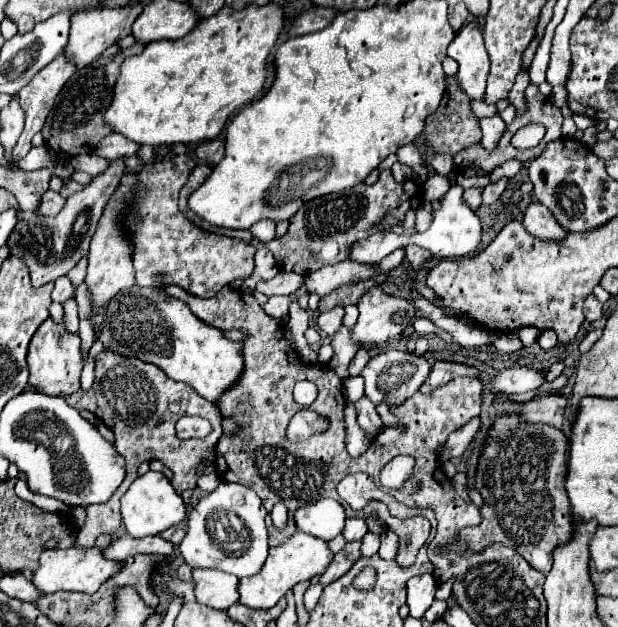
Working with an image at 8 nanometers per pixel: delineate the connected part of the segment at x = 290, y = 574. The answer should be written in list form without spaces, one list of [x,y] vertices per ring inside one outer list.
[[[296,531],[282,545],[270,547],[268,559],[266,559],[264,567],[260,569],[260,573],[238,581],[240,603],[250,609],[272,609],[286,595],[286,591],[292,589],[296,583],[312,579],[314,575],[320,575],[322,571],[326,571],[326,567],[332,563],[332,559],[334,559],[332,551],[328,549],[328,545],[322,539],[314,539],[312,535]]]

